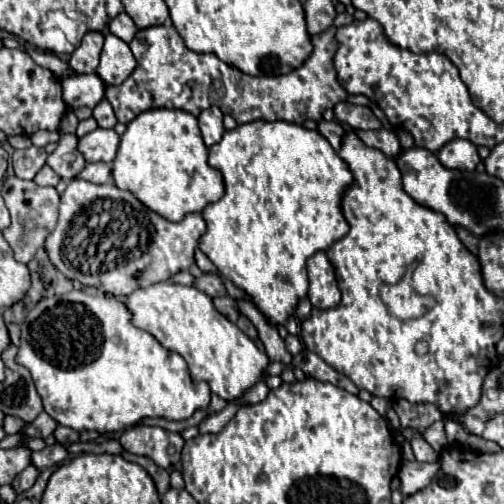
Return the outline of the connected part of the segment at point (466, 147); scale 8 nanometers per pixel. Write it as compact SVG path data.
M451 140L443 150L437 152L437 158L443 166L453 170L475 170L475 166L481 162L477 154L477 146L469 140Z

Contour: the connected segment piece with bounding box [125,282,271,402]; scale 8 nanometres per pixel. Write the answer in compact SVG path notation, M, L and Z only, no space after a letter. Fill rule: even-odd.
M159 282L131 292L125 304L131 310L137 328L151 332L167 350L181 354L189 364L195 382L205 380L211 392L225 402L241 398L249 388L263 380L271 362L269 356L261 352L233 322L219 314L207 294L193 286Z

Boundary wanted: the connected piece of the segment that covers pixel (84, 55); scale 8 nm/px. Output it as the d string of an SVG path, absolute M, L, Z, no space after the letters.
M87 32L79 48L71 54L69 66L77 74L93 74L99 66L99 52L103 48L103 40L105 38L101 32Z

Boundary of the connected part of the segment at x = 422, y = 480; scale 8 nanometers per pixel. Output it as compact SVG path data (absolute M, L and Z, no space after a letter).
M405 460L399 470L401 478L401 490L403 494L413 494L415 490L421 490L423 486L429 486L433 476L439 472L441 462L409 462Z

